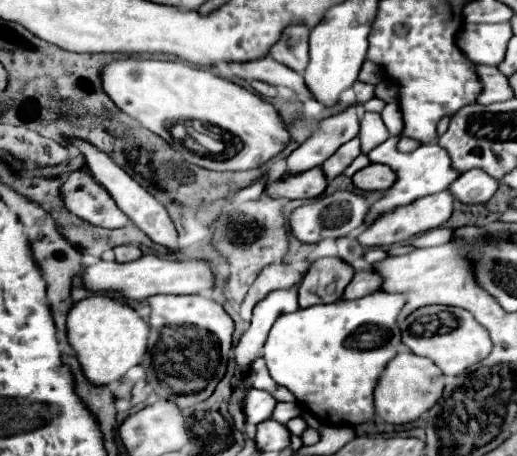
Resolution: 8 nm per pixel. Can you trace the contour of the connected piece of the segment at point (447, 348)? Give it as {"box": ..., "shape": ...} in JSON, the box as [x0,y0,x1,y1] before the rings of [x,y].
{"box":[401,306,491,376],"shape":[[[423,306],[409,314],[401,324],[401,340],[403,344],[417,356],[425,356],[433,360],[443,374],[457,376],[471,364],[481,362],[491,354],[491,338],[479,322],[475,322],[473,314],[463,308],[453,306]]]}

